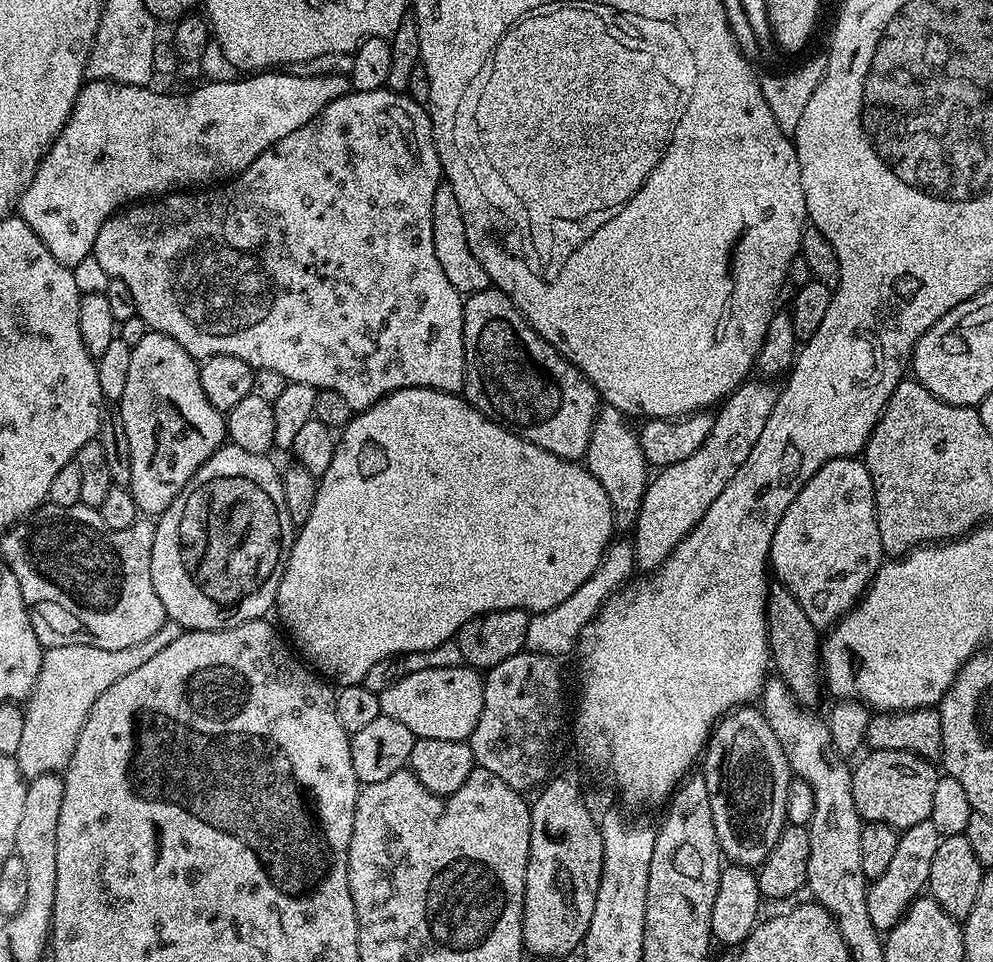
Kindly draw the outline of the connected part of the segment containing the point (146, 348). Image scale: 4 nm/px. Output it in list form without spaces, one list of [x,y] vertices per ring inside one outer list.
[[[149,330],[142,342],[132,345],[130,375],[118,401],[118,411],[130,448],[130,487],[137,509],[159,517],[174,502],[193,474],[225,443],[226,416],[212,405],[200,385],[200,364],[174,338]]]

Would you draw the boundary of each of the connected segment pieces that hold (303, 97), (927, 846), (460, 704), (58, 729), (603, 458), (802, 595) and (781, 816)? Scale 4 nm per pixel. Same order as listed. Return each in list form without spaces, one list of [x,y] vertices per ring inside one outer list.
[[[260,70],[249,76],[252,76],[249,80],[216,80],[213,84],[204,84],[201,88],[186,93],[185,96],[167,96],[164,92],[155,92],[155,87],[152,86],[117,84],[115,80],[89,79],[77,94],[76,104],[64,128],[40,159],[32,181],[20,193],[18,201],[20,219],[26,222],[26,226],[30,226],[30,230],[34,230],[34,234],[38,234],[46,250],[50,250],[50,254],[54,254],[58,262],[69,266],[77,264],[82,262],[82,258],[92,255],[94,238],[98,238],[98,230],[102,230],[102,226],[111,218],[113,212],[133,202],[143,201],[145,198],[159,198],[173,190],[196,190],[201,186],[211,185],[213,182],[227,182],[232,177],[239,176],[250,166],[250,162],[254,162],[254,158],[258,158],[270,146],[274,146],[274,142],[286,138],[286,134],[294,134],[298,126],[306,126],[306,122],[310,122],[310,118],[317,116],[327,104],[334,102],[334,98],[344,96],[350,91],[349,77],[344,74],[295,76],[291,70]]]
[[[930,818],[918,822],[916,826],[903,829],[899,835],[898,848],[894,852],[893,861],[890,862],[885,873],[871,881],[867,887],[867,914],[870,915],[870,920],[877,931],[891,931],[909,905],[927,887],[930,862],[934,860],[935,851],[938,850],[941,839],[940,831]]]
[[[461,666],[442,670],[405,672],[394,686],[378,693],[380,714],[402,722],[417,738],[467,741],[478,718],[482,718],[484,676],[477,669]]]
[[[165,619],[163,626],[151,638],[146,638],[146,642],[138,642],[138,646],[102,650],[87,642],[69,642],[66,646],[47,649],[40,663],[36,684],[32,687],[32,695],[26,701],[22,739],[15,755],[16,765],[20,767],[25,781],[51,772],[63,773],[74,754],[78,734],[94,702],[98,702],[98,698],[106,694],[118,678],[126,678],[126,674],[138,670],[138,666],[150,662],[158,650],[166,650],[166,646],[170,646],[181,631],[178,622]]]
[[[601,407],[597,411],[588,438],[586,467],[594,478],[606,490],[614,509],[614,520],[617,525],[631,529],[640,513],[644,491],[648,488],[650,465],[642,454],[640,438],[635,427],[631,428],[624,413],[617,408]]]
[[[847,456],[828,460],[812,475],[810,482],[802,486],[794,502],[790,502],[786,514],[782,514],[778,530],[774,530],[768,559],[775,579],[777,576],[780,579],[777,581],[788,589],[798,606],[806,610],[806,618],[810,618],[816,629],[828,630],[856,607],[885,556],[878,534],[876,499],[868,468],[863,459]]]
[[[741,706],[728,713],[712,730],[708,737],[706,751],[702,756],[702,775],[706,790],[710,794],[710,814],[714,830],[718,834],[721,853],[728,856],[733,865],[755,869],[764,863],[774,842],[788,824],[786,818],[786,790],[794,778],[786,754],[770,726],[765,722],[761,709],[756,706]]]

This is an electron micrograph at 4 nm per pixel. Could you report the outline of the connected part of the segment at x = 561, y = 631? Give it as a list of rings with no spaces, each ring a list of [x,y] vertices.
[[[619,540],[608,545],[608,550],[594,574],[590,574],[590,578],[586,578],[586,582],[582,582],[582,586],[578,586],[578,590],[574,590],[570,598],[566,598],[566,602],[558,602],[558,606],[550,610],[529,615],[526,626],[527,651],[564,658],[567,652],[569,655],[575,649],[584,627],[599,614],[600,608],[608,599],[629,583],[634,574],[632,571],[637,571],[635,547],[629,541],[627,544],[626,541]]]

